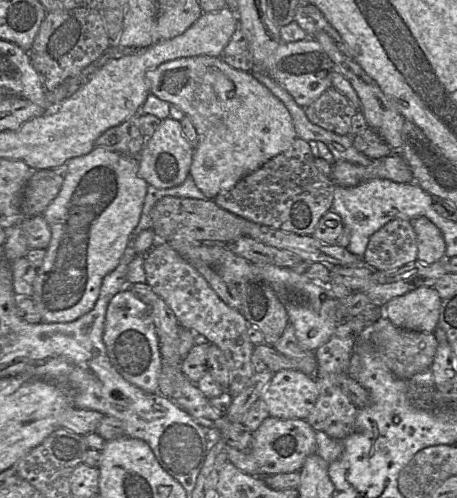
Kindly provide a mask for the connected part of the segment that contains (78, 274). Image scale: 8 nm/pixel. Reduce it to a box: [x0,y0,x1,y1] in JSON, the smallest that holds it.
[31,146,148,323]

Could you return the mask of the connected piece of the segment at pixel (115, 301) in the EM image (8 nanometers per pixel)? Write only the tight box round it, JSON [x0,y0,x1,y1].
[103,288,161,393]

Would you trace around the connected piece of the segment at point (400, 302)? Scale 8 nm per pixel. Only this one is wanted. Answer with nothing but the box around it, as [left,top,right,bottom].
[383,287,440,333]

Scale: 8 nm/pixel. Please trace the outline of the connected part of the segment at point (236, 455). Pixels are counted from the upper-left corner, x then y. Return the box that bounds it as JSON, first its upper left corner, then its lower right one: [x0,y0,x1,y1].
[228,416,316,476]

